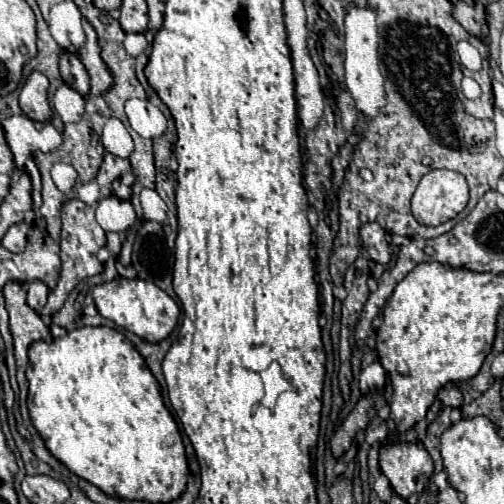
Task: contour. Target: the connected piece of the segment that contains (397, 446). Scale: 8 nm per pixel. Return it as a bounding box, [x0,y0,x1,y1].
[380,442,434,498]

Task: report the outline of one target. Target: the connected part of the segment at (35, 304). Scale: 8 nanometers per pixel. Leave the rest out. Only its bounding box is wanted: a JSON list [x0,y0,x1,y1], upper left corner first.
[26,282,48,312]

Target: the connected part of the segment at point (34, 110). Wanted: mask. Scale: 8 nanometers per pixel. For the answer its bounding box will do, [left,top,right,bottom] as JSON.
[20,72,52,122]

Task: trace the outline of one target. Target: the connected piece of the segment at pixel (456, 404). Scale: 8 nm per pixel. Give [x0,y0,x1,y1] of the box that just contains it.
[438,388,462,408]

